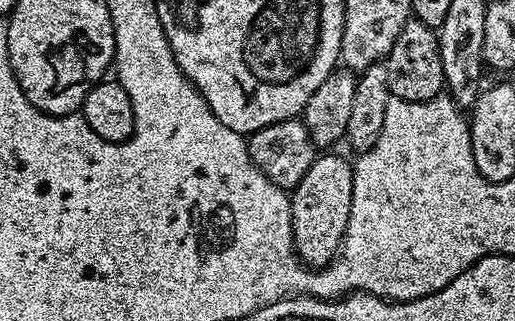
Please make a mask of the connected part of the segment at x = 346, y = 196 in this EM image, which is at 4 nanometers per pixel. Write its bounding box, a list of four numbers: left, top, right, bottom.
[290,151,354,267]

